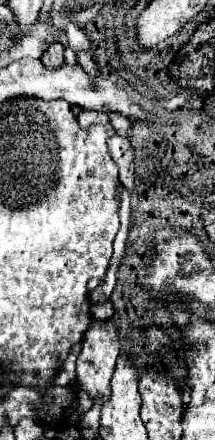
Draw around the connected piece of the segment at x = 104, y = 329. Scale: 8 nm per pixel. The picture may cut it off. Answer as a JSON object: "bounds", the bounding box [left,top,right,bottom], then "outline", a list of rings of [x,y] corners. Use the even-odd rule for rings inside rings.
{"bounds":[76,322,120,404],"outline":[[[94,322],[88,334],[84,334],[82,352],[76,360],[78,384],[90,392],[92,400],[104,404],[108,400],[108,382],[120,354],[118,326],[108,322]]]}

